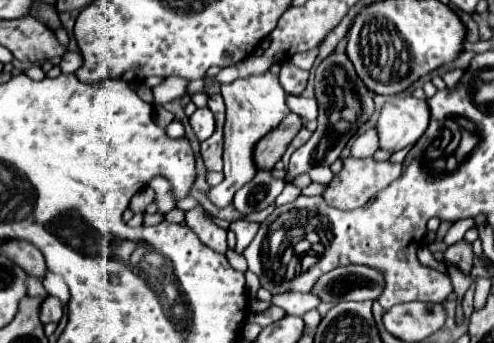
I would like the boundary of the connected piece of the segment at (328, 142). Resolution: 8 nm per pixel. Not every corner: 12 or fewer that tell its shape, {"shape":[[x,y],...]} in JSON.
{"shape":[[344,52],[316,70],[318,128],[284,182],[308,172],[332,180],[330,164],[372,116],[374,102]]}

